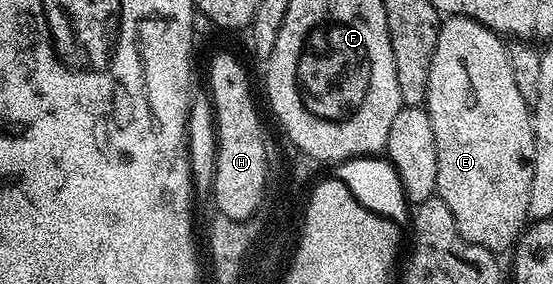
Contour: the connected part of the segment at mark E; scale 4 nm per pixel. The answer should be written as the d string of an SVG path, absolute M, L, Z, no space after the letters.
M466 16L442 19L439 42L435 42L435 54L431 58L424 107L431 118L435 154L439 158L436 195L447 202L451 214L455 214L459 234L463 234L467 242L483 246L494 254L501 254L504 248L512 249L521 239L529 220L527 202L531 198L535 134L531 104L519 94L519 86L515 86L506 41L487 26Z

